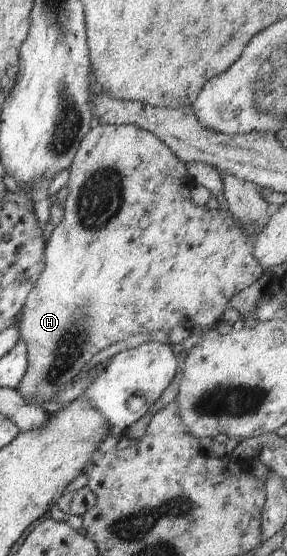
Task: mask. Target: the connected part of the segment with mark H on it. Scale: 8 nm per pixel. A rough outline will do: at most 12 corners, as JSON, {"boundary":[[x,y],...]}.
{"boundary":[[134,124],[82,138],[17,322],[25,402],[262,277]]}

